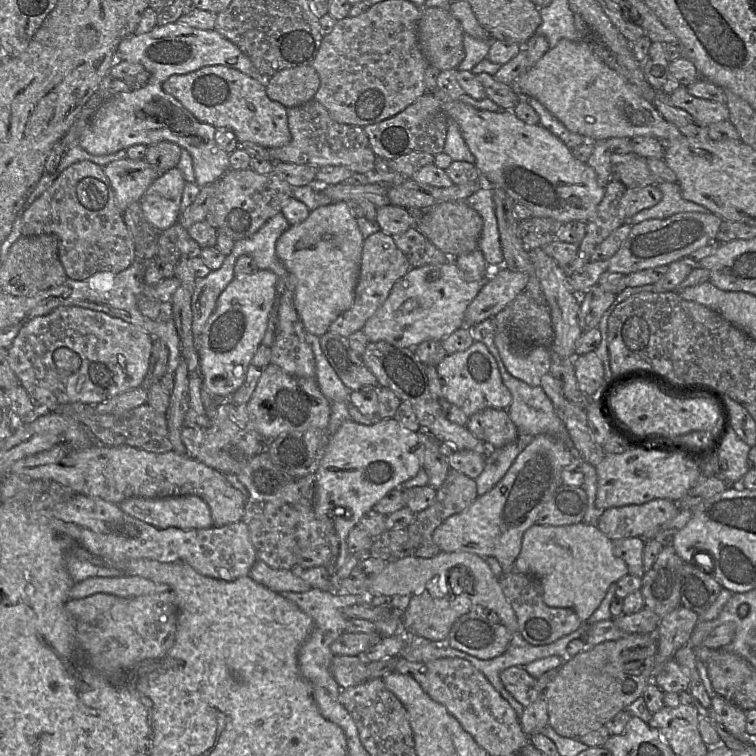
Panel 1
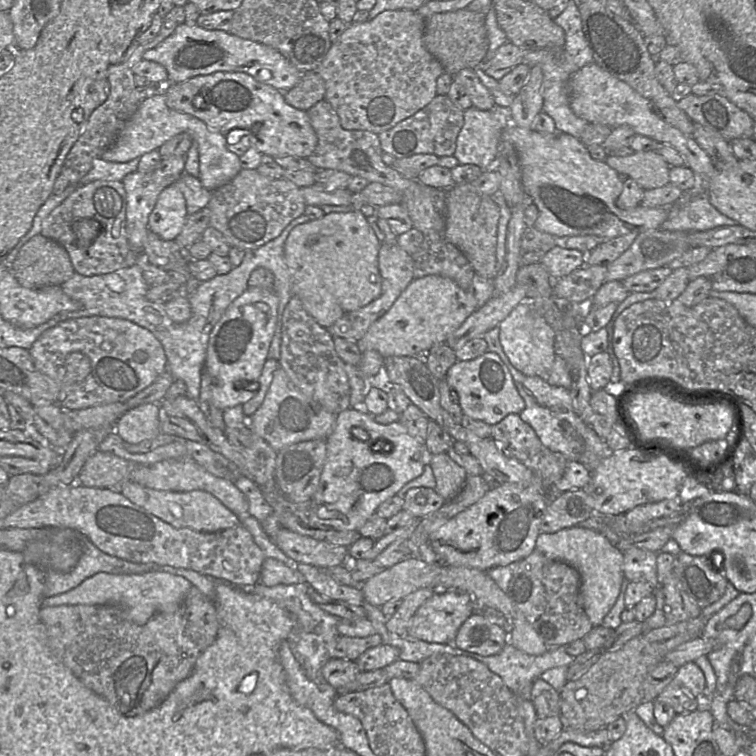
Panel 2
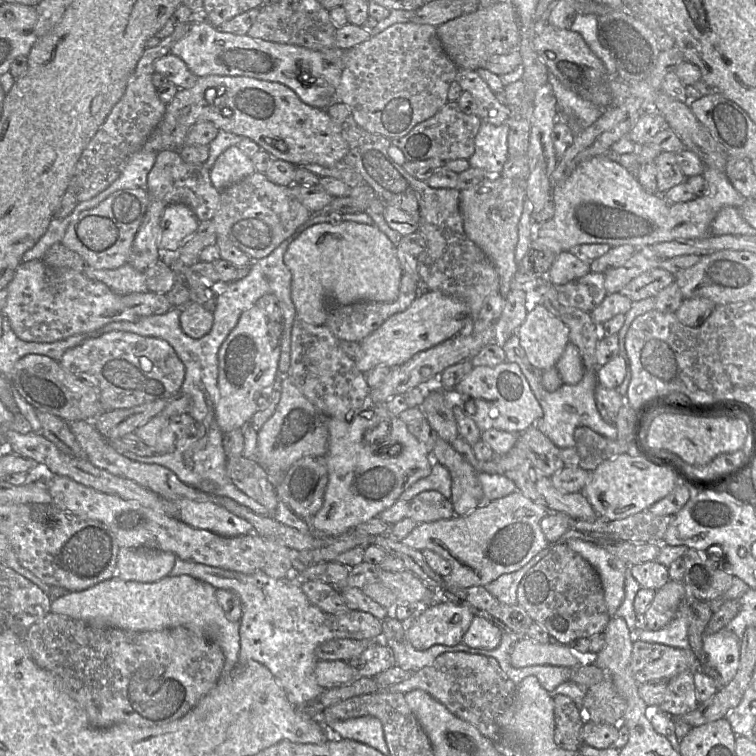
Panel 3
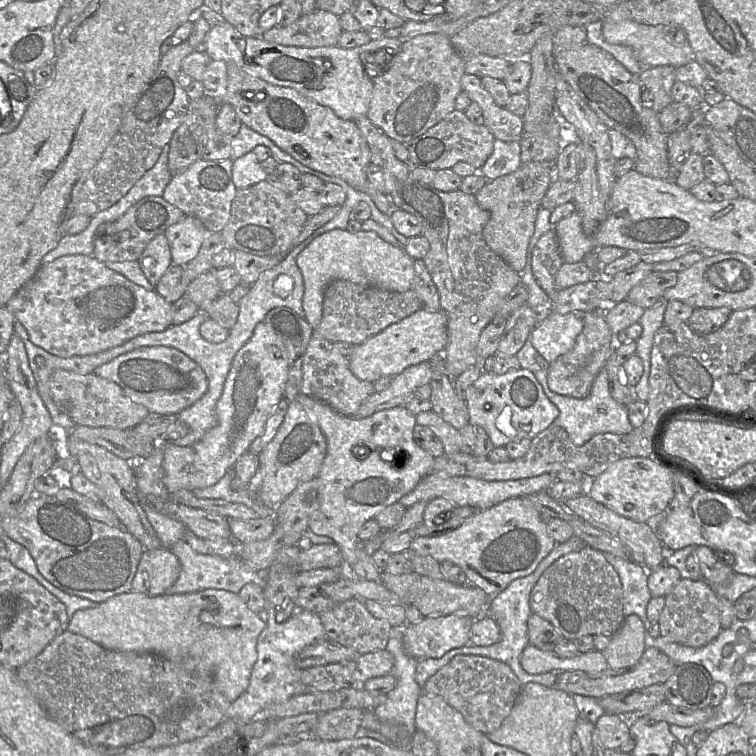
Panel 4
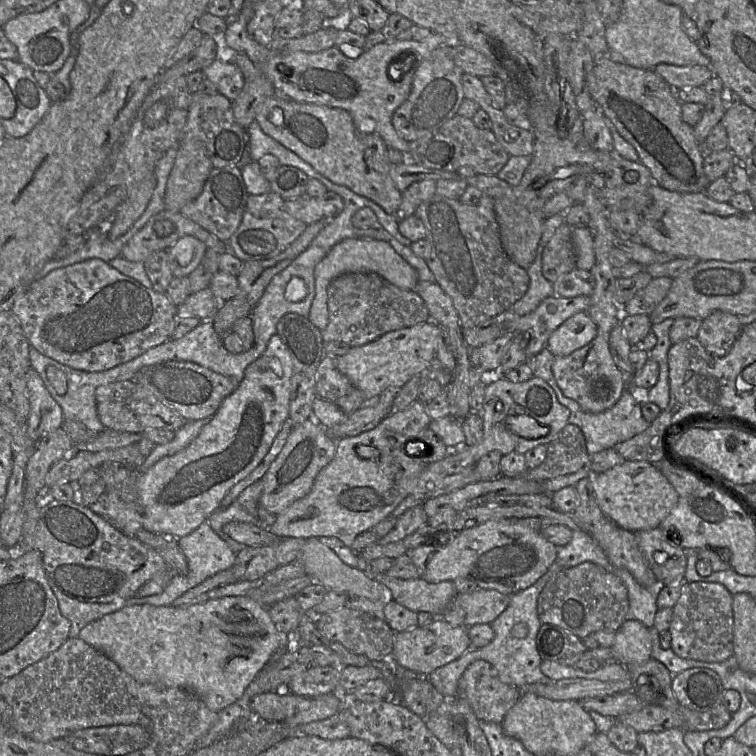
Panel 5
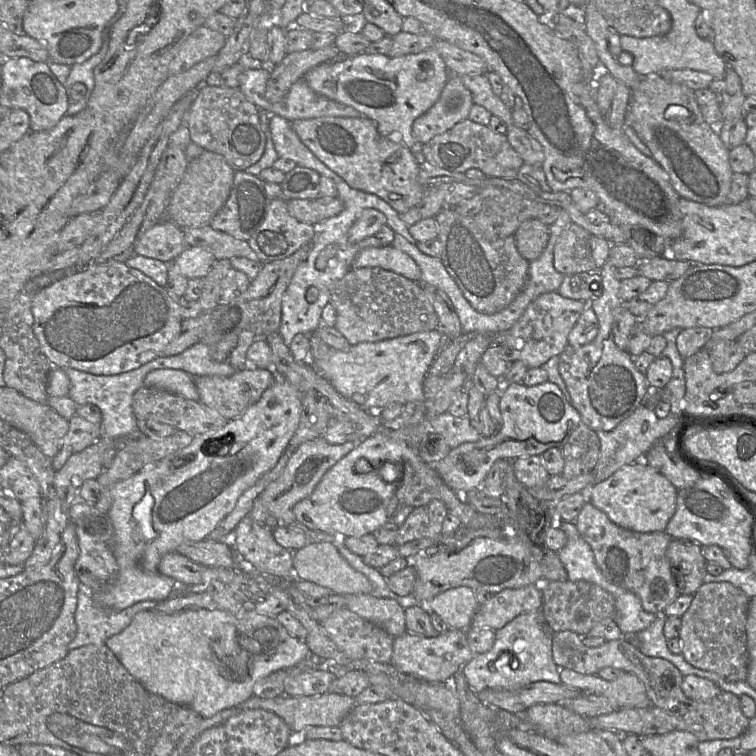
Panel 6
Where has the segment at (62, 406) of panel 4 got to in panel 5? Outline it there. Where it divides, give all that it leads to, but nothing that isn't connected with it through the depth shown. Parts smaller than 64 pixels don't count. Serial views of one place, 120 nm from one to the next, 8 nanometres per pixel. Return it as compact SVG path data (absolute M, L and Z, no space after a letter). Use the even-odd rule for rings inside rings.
M131 381L100 386L96 390L95 397L98 417L107 430L143 433L149 429L168 428L176 432L188 422L146 388Z

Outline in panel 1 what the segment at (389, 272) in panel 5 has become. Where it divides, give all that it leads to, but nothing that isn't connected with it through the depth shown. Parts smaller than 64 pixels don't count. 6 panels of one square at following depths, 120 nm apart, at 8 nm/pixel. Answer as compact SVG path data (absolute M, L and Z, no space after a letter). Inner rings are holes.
M347 202L334 203L312 210L303 222L291 225L277 240L276 253L288 275L288 289L294 294L294 305L306 330L321 336L330 324L343 312L350 309L358 282L364 237Z

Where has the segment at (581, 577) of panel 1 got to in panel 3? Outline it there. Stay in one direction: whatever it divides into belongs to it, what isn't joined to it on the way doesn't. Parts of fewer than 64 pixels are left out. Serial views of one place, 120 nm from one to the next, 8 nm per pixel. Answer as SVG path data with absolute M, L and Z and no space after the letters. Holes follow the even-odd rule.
M570 539L564 544L581 555L597 571L608 614L614 617L624 600L625 574L629 566L598 544L579 539Z

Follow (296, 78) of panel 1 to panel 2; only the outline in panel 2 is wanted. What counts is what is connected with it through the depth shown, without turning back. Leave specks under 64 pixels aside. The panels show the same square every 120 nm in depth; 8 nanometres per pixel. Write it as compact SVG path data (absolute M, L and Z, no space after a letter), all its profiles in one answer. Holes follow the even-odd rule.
M317 71L304 72L293 88L283 92L285 101L296 109L307 111L317 102L324 100L325 84Z

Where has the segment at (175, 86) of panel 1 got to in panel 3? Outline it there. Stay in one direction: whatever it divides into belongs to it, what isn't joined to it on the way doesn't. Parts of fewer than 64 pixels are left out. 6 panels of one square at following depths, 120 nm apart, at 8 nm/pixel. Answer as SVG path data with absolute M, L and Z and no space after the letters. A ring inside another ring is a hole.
M208 75L200 77L191 88L179 89L167 104L162 130L165 132L163 147L179 151L185 146L189 129L199 122L211 122L219 130L247 137L273 158L288 161L294 165L318 164L333 167L343 161L348 153L348 144L339 126L326 110L305 104L287 86L246 76Z

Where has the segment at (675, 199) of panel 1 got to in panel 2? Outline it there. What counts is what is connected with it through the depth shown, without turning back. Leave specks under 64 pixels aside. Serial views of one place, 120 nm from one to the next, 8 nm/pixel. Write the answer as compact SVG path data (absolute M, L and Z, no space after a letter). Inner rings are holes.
M700 179L695 188L683 191L682 196L669 207L668 218L662 224L662 228L667 230L690 233L738 224L709 202L705 182Z

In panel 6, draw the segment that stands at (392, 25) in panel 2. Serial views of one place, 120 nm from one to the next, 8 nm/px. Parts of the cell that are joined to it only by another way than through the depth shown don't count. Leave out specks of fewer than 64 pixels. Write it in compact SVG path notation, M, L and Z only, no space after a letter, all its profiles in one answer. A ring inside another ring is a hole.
M449 73L439 99L413 122L412 134L419 145L429 142L433 137L468 118L474 103L461 76Z

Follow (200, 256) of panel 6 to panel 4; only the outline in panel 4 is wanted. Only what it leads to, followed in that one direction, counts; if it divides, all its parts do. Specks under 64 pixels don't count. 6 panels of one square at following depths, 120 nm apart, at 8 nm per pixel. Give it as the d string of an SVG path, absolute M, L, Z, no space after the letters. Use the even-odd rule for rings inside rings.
M184 216L171 225L165 235L171 251L172 264L184 267L193 260L209 232L195 217Z

